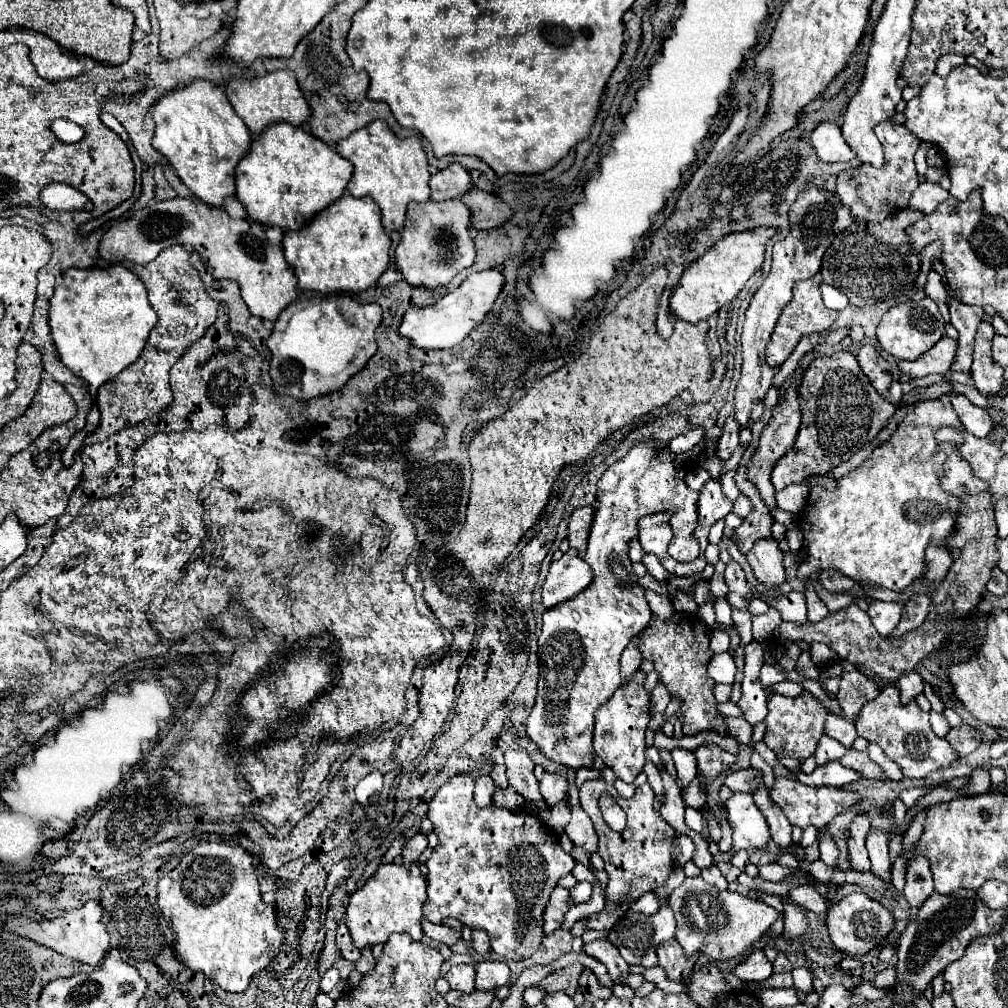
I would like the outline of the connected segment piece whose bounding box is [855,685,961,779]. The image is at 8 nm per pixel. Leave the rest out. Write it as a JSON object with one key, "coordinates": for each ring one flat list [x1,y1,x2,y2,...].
{"coordinates":[[895,685,883,687,881,695,877,699,869,701,861,709,861,717,855,723,855,727,861,737,877,743,885,751,885,755,891,761,895,761,901,767,903,775,909,779,923,779,929,773,933,773,937,769,947,769,957,759,961,759,961,757,957,757,957,753,953,753,947,739,941,739,931,731,929,713,925,713,915,701,901,705,901,697,899,697]]}

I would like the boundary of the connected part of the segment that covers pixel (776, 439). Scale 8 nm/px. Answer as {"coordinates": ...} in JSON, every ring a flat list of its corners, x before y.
{"coordinates":[[799,371,799,373,793,377,793,381,791,381,791,385,789,385,789,389,787,389,783,401,773,407,773,415,771,415,769,423,765,425,765,429,763,429,763,433,761,433,759,447,757,447,755,455,749,459,749,463,747,463,747,477,749,477,749,481,753,481,753,485,757,485,759,493,761,493,761,499,765,501,765,505,767,505,769,509,775,509,775,507,777,507,775,489,773,489,773,483,771,483,769,473,773,471,773,465,775,465,785,453,789,453,789,449,793,449,793,445,795,445,795,441,797,441,799,427,801,427,801,409,799,409,799,393,797,393,797,387,799,387,799,383,801,383,801,377,803,377,803,371]]}

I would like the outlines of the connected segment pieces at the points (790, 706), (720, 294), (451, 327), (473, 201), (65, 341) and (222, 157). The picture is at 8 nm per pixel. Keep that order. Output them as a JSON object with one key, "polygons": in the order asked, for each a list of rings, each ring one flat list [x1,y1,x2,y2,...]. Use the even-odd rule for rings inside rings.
{"polygons":[[[809,693,791,699,783,695,775,695,775,701,769,701,769,713,765,717,765,743,771,751,779,755,797,755,799,761,811,757,815,753,815,747,823,735,825,725,825,707]],[[757,227,753,231,725,235,717,245,705,251,683,271,669,299,671,315,683,317,683,321,697,323,717,313,723,305,731,303,731,299,743,289,747,279,761,267,765,243,773,235,775,235,775,229,769,229,769,227]],[[483,271,483,273,471,273,455,291,441,297,437,303,429,307,411,307,403,315,399,335,407,337,413,347,419,349,449,349,461,343,475,325,479,325,485,315,491,311,505,279,499,271]],[[471,187,461,199,471,209,471,225,475,225,475,229,499,227,513,215,509,205,505,205,499,197,477,187]],[[111,265,107,269,67,269,49,305,51,337,59,359,89,383,91,397,97,395,103,383,139,359,155,323,157,315,149,305,145,285,123,265]],[[195,79,187,87,173,89,153,103,153,147,169,159,181,181,207,205,219,207,227,195,235,195,235,165,247,153,251,133,233,111,227,95,211,81]]]}

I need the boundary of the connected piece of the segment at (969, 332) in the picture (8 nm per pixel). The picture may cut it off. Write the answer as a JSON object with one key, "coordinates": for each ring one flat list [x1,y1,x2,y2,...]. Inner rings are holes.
{"coordinates":[[944,286,947,291,947,297,949,297,949,311,951,311,951,323,953,327,959,331,959,347,957,347,957,361,953,361,953,369,951,371,969,371,971,369,971,353,973,353,973,337,975,337,975,331,977,331,977,325,985,319,985,311,981,307,971,307,971,305,963,305,959,301,955,301,951,295,949,295,948,287]]}

